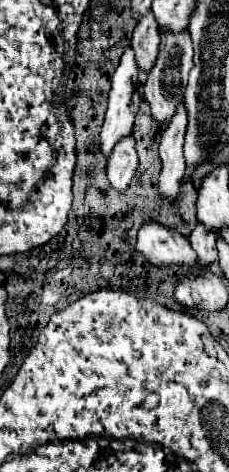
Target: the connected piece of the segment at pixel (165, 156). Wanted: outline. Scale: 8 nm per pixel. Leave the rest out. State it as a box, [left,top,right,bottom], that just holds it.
[159,102,187,202]

